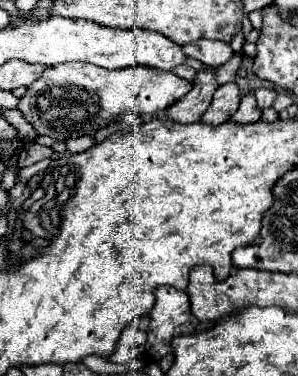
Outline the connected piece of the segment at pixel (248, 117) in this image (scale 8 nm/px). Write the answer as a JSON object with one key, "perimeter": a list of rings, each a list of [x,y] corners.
{"perimeter":[[[247,94],[247,96],[241,98],[241,106],[235,112],[235,116],[231,118],[231,122],[235,122],[235,124],[253,124],[259,118],[261,118],[261,110],[257,108],[255,96],[253,94]]]}

